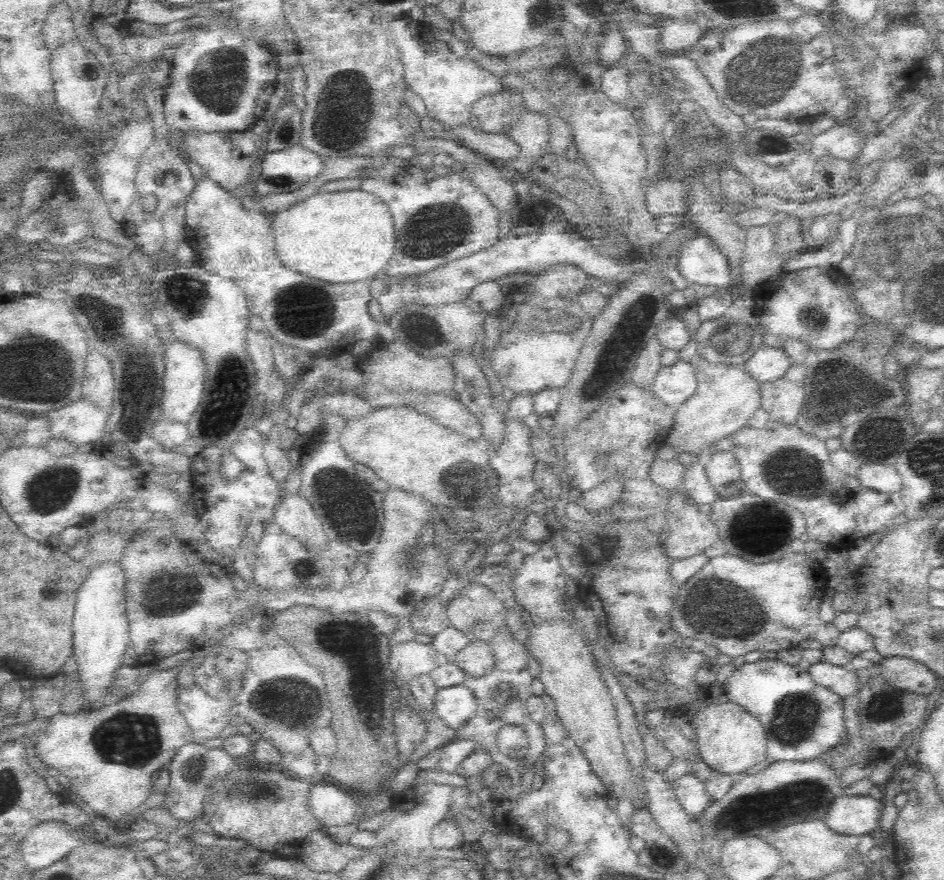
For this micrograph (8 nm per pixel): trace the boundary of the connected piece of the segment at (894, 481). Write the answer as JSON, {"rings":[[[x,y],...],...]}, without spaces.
{"rings":[[[872,462],[863,463],[856,476],[864,488],[870,488],[878,493],[898,492],[902,486],[902,480],[894,466],[884,466],[884,464]]]}

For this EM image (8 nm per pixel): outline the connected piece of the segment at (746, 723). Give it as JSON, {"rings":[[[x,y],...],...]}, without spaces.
{"rings":[[[721,697],[718,702],[703,700],[701,707],[691,715],[698,755],[710,768],[722,774],[744,774],[751,767],[764,761],[766,756],[766,732],[756,717],[745,708]]]}

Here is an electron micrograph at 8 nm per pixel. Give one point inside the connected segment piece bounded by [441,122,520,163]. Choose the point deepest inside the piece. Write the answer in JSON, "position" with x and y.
{"position":[496,147]}

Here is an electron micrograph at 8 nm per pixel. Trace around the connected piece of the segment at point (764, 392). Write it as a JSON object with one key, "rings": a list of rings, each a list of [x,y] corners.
{"rings":[[[791,365],[782,378],[760,384],[760,408],[768,412],[770,421],[796,424],[806,396],[804,365]]]}

